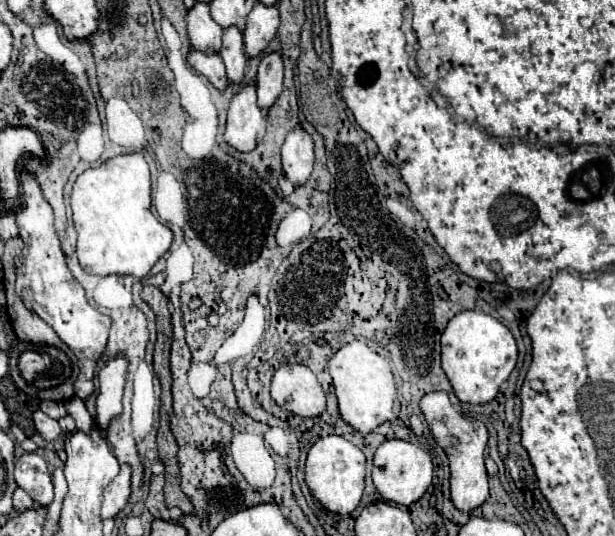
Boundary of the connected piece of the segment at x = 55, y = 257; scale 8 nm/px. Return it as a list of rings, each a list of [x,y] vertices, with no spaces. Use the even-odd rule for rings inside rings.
[[[22,173],[22,209],[16,213],[20,237],[24,241],[22,261],[16,267],[16,293],[20,295],[22,303],[34,311],[40,319],[44,319],[58,337],[74,351],[80,363],[80,375],[74,383],[76,397],[86,401],[94,393],[94,369],[98,359],[102,357],[106,343],[108,343],[108,331],[110,331],[110,317],[102,315],[94,307],[88,305],[84,297],[84,289],[80,283],[72,277],[72,273],[66,267],[64,253],[60,249],[60,241],[54,233],[54,215],[48,201],[42,197],[40,185],[32,173]]]

